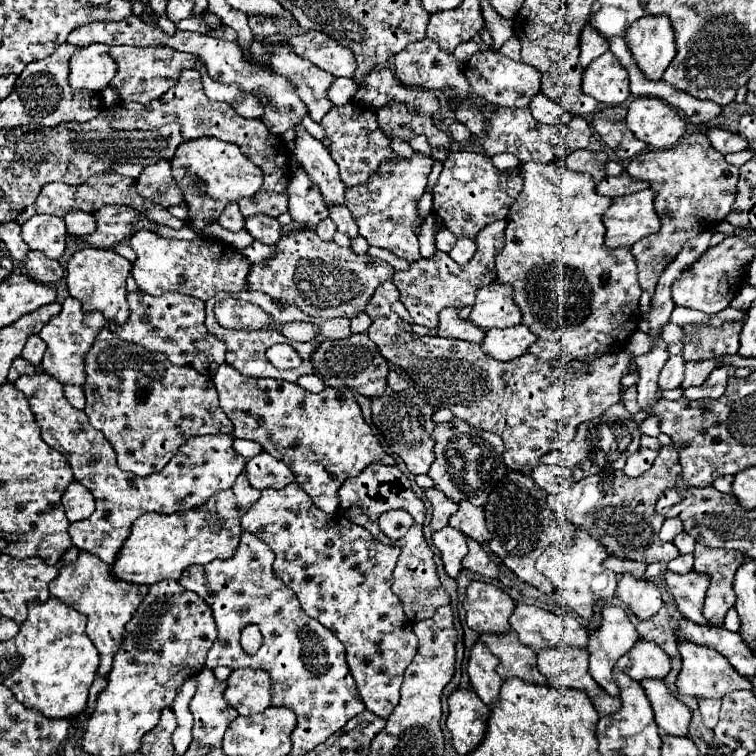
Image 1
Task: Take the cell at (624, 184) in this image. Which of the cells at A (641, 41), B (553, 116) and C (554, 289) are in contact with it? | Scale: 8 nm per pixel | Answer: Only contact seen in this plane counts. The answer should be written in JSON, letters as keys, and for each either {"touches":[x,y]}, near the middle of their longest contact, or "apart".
{"A":"apart","B":"apart","C":{"touches":[601,194]}}

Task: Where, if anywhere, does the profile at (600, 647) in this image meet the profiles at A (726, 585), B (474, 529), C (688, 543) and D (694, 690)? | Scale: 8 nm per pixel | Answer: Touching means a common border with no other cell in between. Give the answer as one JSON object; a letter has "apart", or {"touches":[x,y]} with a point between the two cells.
{"A":"apart","B":"apart","C":"apart","D":"apart"}

